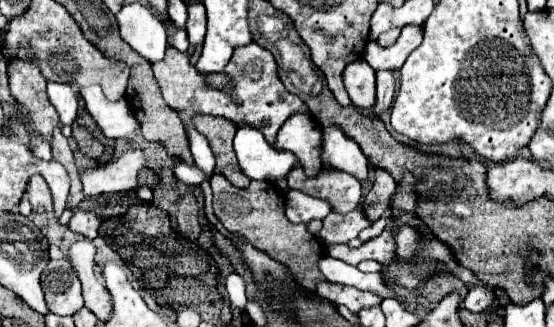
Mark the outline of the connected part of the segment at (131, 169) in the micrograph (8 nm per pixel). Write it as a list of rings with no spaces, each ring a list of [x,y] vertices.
[[[129,151],[105,167],[83,171],[81,173],[83,193],[99,195],[99,193],[119,193],[135,189],[139,185],[137,175],[141,169],[145,169],[145,157],[142,151]]]

